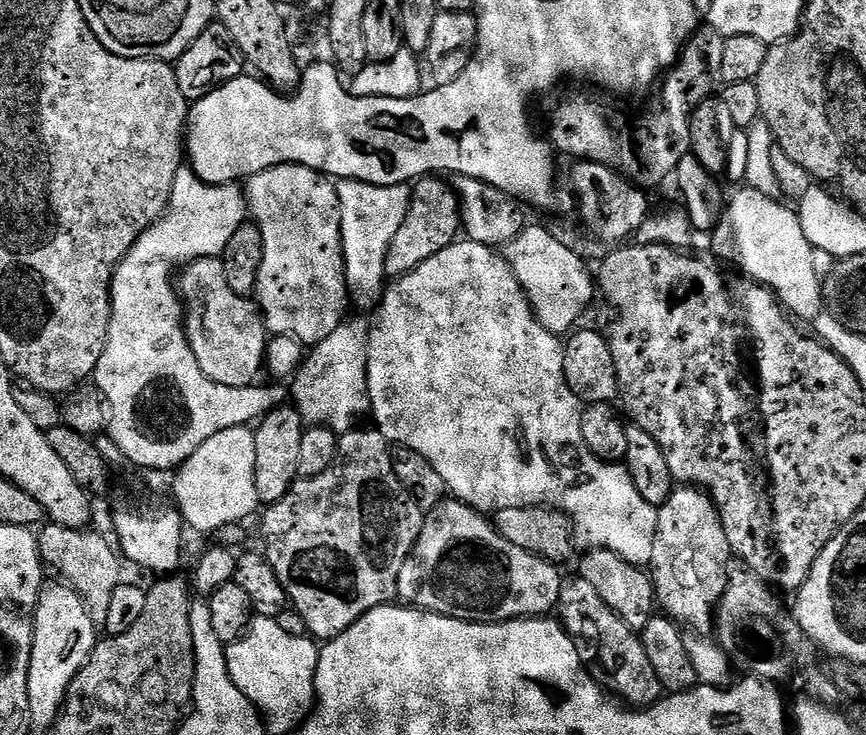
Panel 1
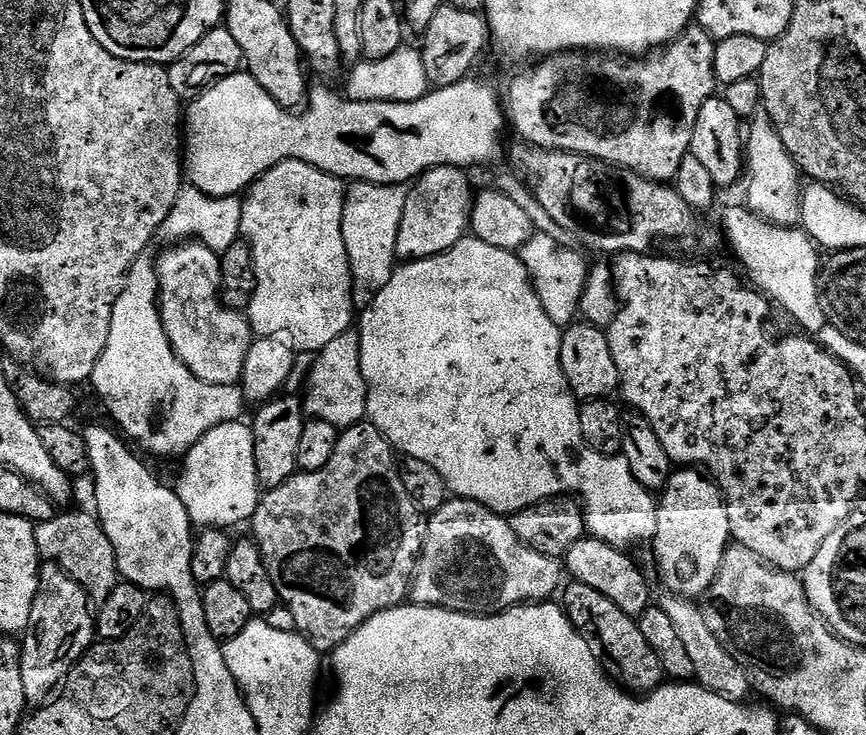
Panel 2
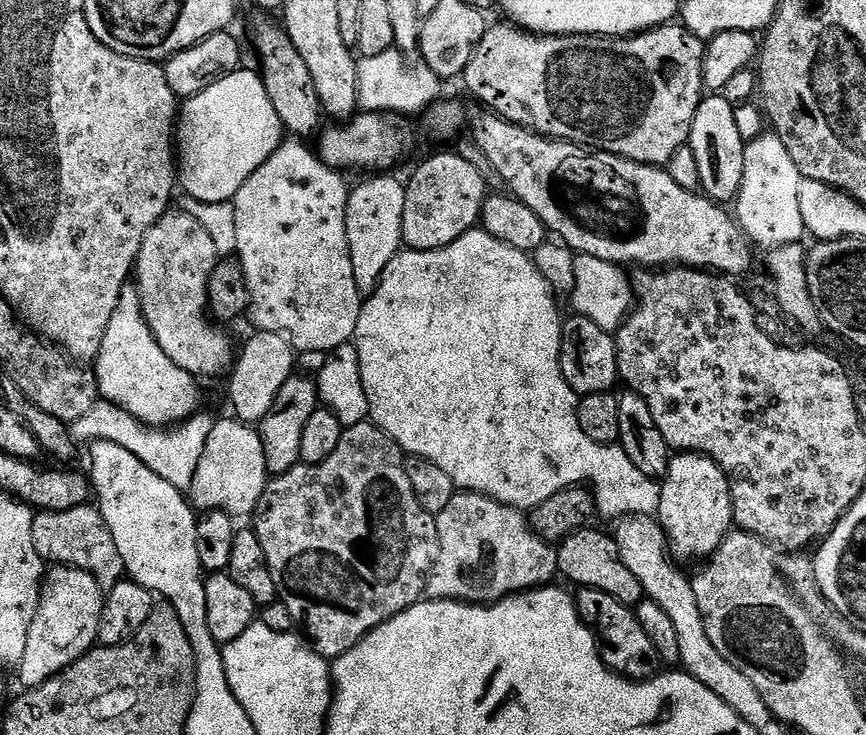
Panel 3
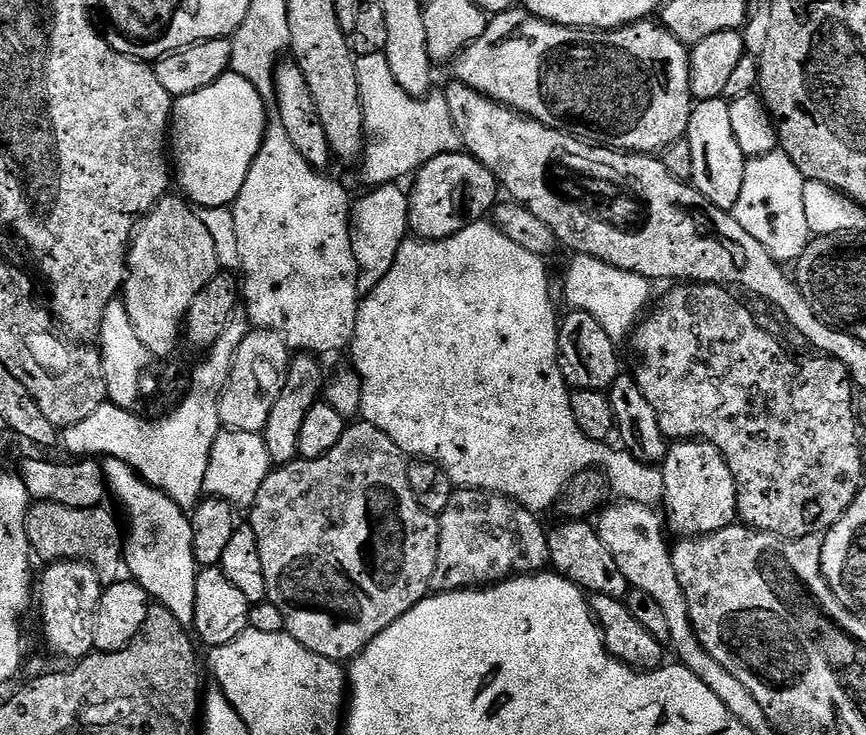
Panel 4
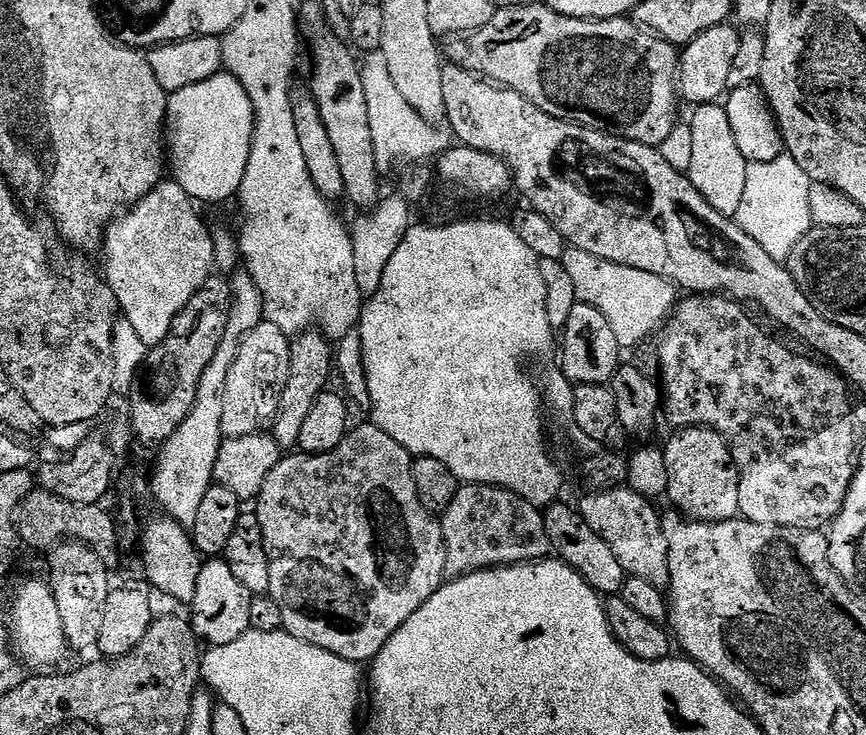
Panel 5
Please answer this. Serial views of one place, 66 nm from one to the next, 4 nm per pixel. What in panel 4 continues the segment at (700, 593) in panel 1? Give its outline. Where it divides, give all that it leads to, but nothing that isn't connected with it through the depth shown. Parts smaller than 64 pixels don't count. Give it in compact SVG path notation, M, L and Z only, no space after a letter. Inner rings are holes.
M682 440L673 443L668 449L668 456L662 461L664 474L664 499L663 507L668 507L666 512L666 524L669 529L680 538L695 538L708 536L723 528L729 528L737 523L738 498L736 497L736 479L730 470L728 460L713 444L704 440Z

